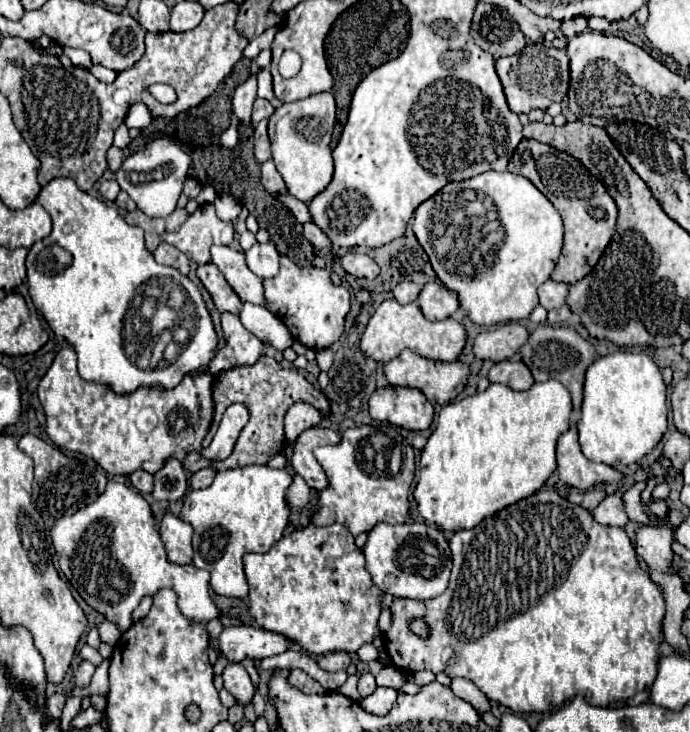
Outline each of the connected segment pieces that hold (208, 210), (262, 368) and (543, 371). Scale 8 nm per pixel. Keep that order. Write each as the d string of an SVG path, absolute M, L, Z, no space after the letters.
M204 204L194 214L190 214L178 232L162 234L164 242L176 246L180 252L184 252L190 260L198 264L210 262L212 244L230 244L232 238L232 222L220 220L212 204Z
M260 356L260 360L256 364L250 364L250 366L238 366L238 368L230 368L230 370L224 370L220 372L216 378L214 378L214 388L212 388L212 394L214 394L214 404L216 404L216 410L214 410L214 420L212 420L212 426L204 438L204 448L210 446L216 430L218 430L218 424L220 424L220 418L224 414L224 410L234 404L234 402L240 402L248 408L250 412L250 420L248 424L242 428L238 440L236 440L236 446L232 450L232 454L226 458L226 460L208 460L204 458L202 454L198 452L192 452L184 458L184 468L188 468L190 474L206 468L206 466L212 466L216 470L228 470L228 468L238 468L238 466L248 466L248 464L266 464L270 458L274 458L278 452L282 452L282 448L286 446L286 438L284 438L284 414L286 410L294 404L294 402L306 402L310 406L314 406L322 418L326 418L330 414L330 402L328 398L318 390L314 388L314 384L310 384L302 372L298 372L296 368L290 368L290 370L284 370L274 358L270 356Z
M538 326L532 330L532 334L528 336L526 344L520 348L520 356L522 362L530 368L534 380L542 382L542 380L558 380L562 382L570 394L572 394L572 404L574 404L574 412L580 410L582 404L582 384L584 384L584 372L586 368L594 362L596 358L596 348L584 340L574 328L554 328L554 326Z

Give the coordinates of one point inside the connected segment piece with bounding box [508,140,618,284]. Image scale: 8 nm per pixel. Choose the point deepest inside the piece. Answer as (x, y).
(589, 213)

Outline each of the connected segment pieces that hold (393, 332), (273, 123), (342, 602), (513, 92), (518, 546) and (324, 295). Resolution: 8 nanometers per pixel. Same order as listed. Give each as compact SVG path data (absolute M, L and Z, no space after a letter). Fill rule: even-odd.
M384 300L376 308L372 318L368 320L368 326L360 340L360 350L368 358L372 358L380 364L394 360L404 348L416 352L422 358L430 358L430 360L438 360L438 362L454 362L454 360L458 360L464 344L466 344L466 330L454 318L430 322L424 318L420 306L416 302L402 306L396 300Z
M320 92L308 96L306 100L282 104L268 118L268 136L272 142L274 164L282 174L288 192L306 204L316 194L320 194L332 180L334 164L332 164L330 142L334 122L336 122L336 104L332 92Z
M312 496L306 504L308 524L302 530L286 532L268 552L246 554L244 570L250 584L250 612L256 622L270 632L282 634L292 642L300 644L308 654L328 654L328 652L356 652L360 646L370 644L376 636L382 636L378 628L378 616L382 612L382 590L372 582L364 568L364 554L354 544L354 536L344 524L314 526L310 520L314 512L320 510L318 496Z
M536 42L536 44L528 44L520 54L514 54L508 58L498 58L496 72L502 80L502 86L504 86L504 92L508 98L508 106L512 112L522 114L522 112L530 112L532 108L546 110L552 102L562 102L562 98L568 92L570 58L568 58L566 50Z
M538 490L536 494L484 518L478 526L470 530L458 530L450 538L454 568L450 576L450 584L444 594L430 598L430 600L410 600L410 598L394 598L392 602L392 628L384 636L384 646L390 656L390 662L404 670L432 670L434 674L444 672L450 678L464 676L472 680L492 702L502 704L510 708L516 714L530 714L530 712L542 712L548 714L556 708L562 708L570 698L584 696L588 704L592 706L612 706L614 702L626 702L636 692L648 688L656 674L658 674L658 646L662 642L662 620L664 620L664 598L656 584L650 580L650 576L638 566L634 548L626 536L624 528L604 526L598 524L590 512L582 506L570 504L560 494L552 490ZM422 618L428 624L428 636L422 638L410 630L410 622Z
M282 256L280 272L264 280L264 306L286 324L298 342L312 350L324 350L338 342L350 310L350 292L344 286L336 286L330 274L332 268L298 268L288 256Z

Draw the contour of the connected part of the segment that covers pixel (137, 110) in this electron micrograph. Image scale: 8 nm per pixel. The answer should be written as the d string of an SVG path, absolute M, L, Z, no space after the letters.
M136 102L136 104L132 104L132 108L130 108L124 124L126 124L128 128L140 128L140 130L142 130L142 128L150 126L150 120L152 120L152 118L154 118L154 116L152 116L150 108L148 108L146 104L142 104L142 102Z

